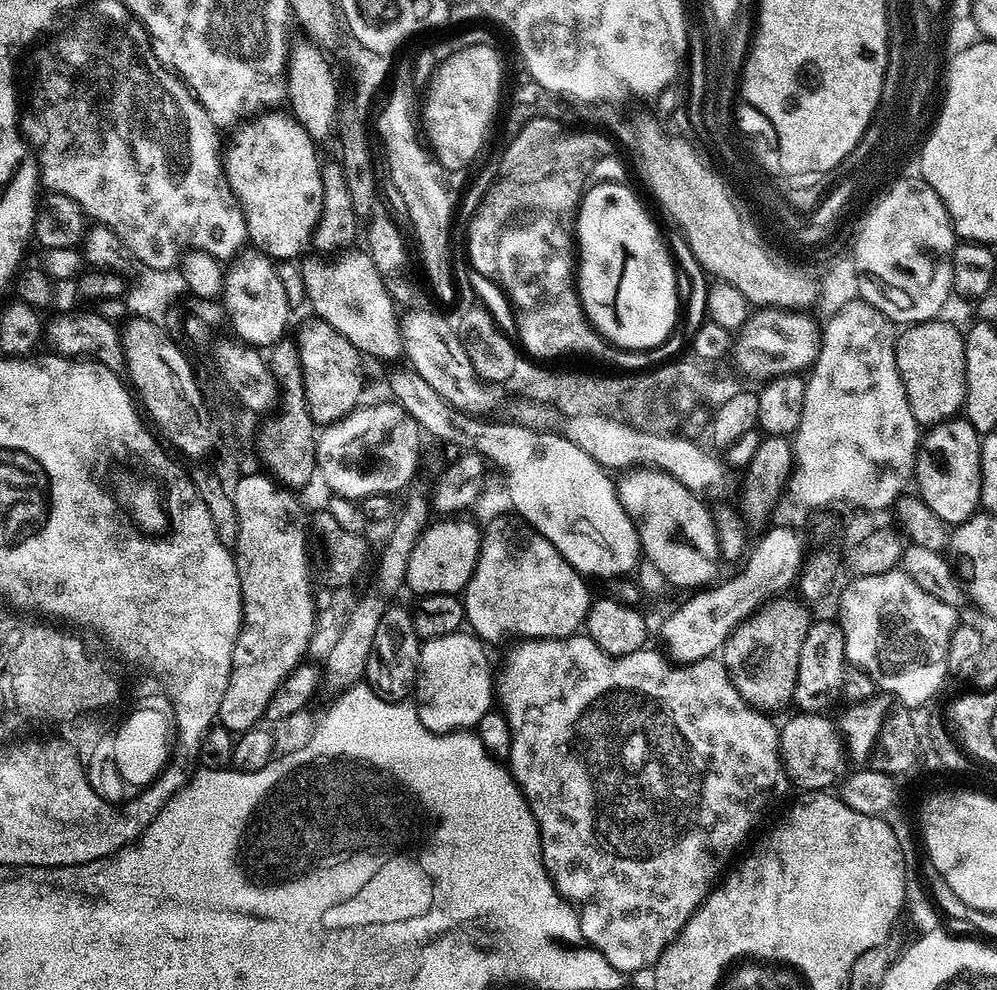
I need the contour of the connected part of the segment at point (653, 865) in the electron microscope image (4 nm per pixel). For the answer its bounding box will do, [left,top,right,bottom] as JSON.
[498,634,790,974]

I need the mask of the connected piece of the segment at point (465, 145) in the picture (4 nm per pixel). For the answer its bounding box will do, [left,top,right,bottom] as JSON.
[422,43,504,173]

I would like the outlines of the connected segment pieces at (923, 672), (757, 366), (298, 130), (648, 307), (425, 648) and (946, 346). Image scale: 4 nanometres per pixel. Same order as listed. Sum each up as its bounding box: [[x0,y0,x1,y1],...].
[[838,570,958,704],[738,308,821,374],[222,112,322,262],[574,183,682,352],[414,630,496,735],[896,318,966,426]]

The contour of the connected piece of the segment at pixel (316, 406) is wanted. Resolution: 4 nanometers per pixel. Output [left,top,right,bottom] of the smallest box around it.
[294,318,364,426]

